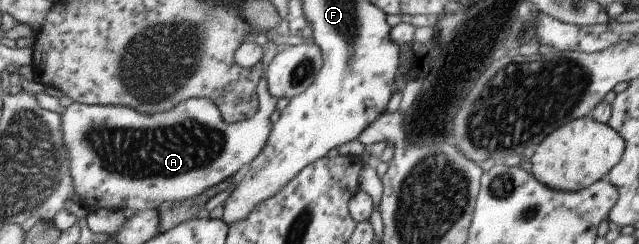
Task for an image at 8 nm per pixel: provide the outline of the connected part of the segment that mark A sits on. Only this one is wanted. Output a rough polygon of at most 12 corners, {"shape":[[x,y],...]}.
{"shape":[[203,97],[154,114],[60,112],[76,196],[158,210],[238,177],[278,99],[252,118]]}

